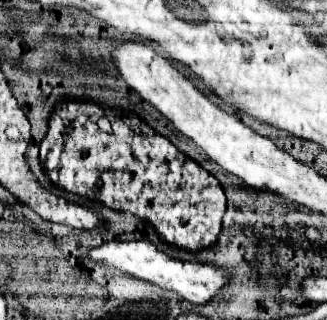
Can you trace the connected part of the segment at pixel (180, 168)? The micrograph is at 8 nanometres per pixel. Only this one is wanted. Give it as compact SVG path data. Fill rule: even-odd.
M65 100L51 114L47 136L43 138L39 148L39 160L45 174L51 178L53 184L57 176L57 186L65 192L87 196L115 212L133 214L149 222L149 226L165 244L177 246L191 254L201 252L217 242L217 236L221 234L221 220L225 214L225 194L219 180L203 170L199 164L195 164L189 156L179 152L165 136L151 130L137 116L119 116L115 114L115 110L103 110L89 102Z

